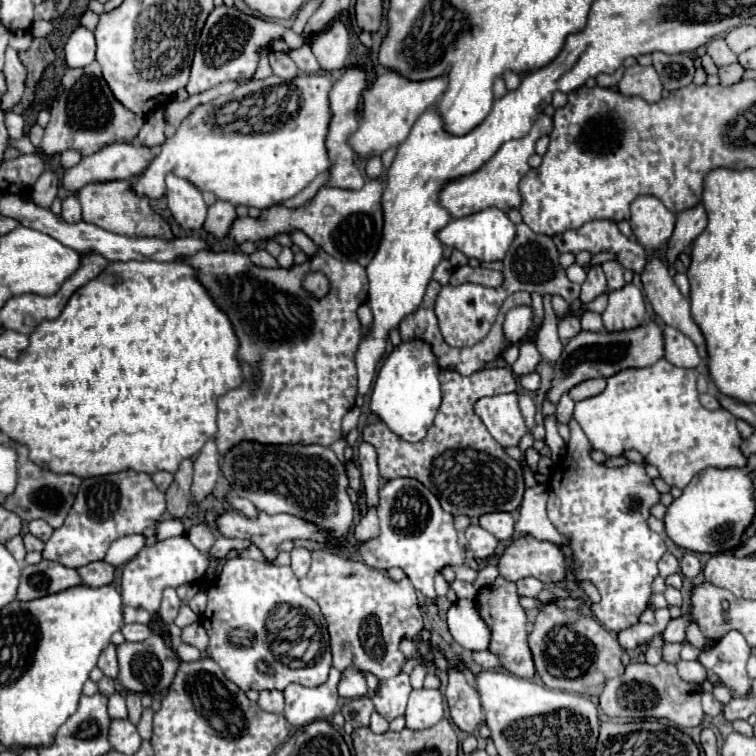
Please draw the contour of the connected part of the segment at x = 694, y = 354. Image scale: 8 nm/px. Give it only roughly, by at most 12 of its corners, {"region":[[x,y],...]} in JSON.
{"region":[[672,326],[664,328],[664,358],[696,368],[696,344]]}

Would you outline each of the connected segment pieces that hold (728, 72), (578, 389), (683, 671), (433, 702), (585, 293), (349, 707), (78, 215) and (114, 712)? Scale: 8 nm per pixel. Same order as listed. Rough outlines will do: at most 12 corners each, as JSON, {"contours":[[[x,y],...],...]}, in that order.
{"contours":[[[738,62],[718,68],[722,86],[738,84],[744,68]],[[594,378],[568,392],[574,402],[592,398],[606,388],[604,378]],[[678,662],[686,682],[704,684],[708,672],[700,662]],[[412,690],[406,728],[424,730],[440,722],[438,690]],[[590,266],[580,300],[592,302],[606,290],[600,266]],[[368,696],[348,700],[340,712],[354,728],[370,724]],[[76,196],[62,200],[62,218],[68,224],[82,220]],[[118,692],[110,696],[110,718],[128,718],[124,698]]]}

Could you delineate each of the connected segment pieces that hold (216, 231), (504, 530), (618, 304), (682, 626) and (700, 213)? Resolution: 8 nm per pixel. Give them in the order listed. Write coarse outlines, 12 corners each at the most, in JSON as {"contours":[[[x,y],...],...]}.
{"contours":[[[216,200],[208,208],[204,230],[216,240],[224,240],[236,208]],[[508,512],[480,516],[480,526],[498,540],[510,540],[514,518]],[[634,284],[608,298],[602,322],[608,332],[638,328],[646,304]],[[690,614],[670,620],[662,642],[684,642]],[[702,202],[676,214],[670,264],[706,228]]]}

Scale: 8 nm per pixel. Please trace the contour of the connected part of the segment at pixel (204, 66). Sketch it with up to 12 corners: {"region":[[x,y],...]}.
{"region":[[220,6],[208,16],[188,94],[250,80],[284,26]]}

